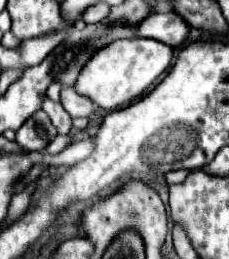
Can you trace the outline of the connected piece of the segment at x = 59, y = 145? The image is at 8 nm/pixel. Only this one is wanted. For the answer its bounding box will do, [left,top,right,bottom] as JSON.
[45,135,72,155]

